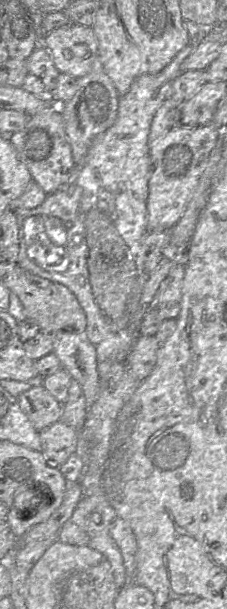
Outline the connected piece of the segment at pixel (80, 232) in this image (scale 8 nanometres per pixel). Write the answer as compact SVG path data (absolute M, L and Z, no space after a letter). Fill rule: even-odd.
M183 20L183 26L188 35L187 45L164 69L156 74L144 74L137 77L129 91L119 96L117 119L110 128L95 137L87 153L85 164L76 166L70 180L55 192L48 194L41 205L16 212L20 245L18 264L34 275L65 285L73 292L86 314L87 337L96 348L100 392L97 400L88 409L86 421L79 432L77 453L83 457L85 469L78 481L82 487L82 497L70 521L88 535L88 547L102 553L109 561L118 589L126 583L126 571L121 551L110 535L110 525L118 516L102 487L102 473L109 458L117 417L141 383L128 370L128 355L137 337L141 336L139 328L144 318L141 298L145 284L150 277L150 273L145 269L142 253L143 237L149 232L147 199L148 182L151 176L148 148L150 126L157 109L164 100L169 98L171 83L182 72L182 62L197 49L207 35L207 28L202 25ZM93 512L101 514L100 524L93 523L91 515Z

